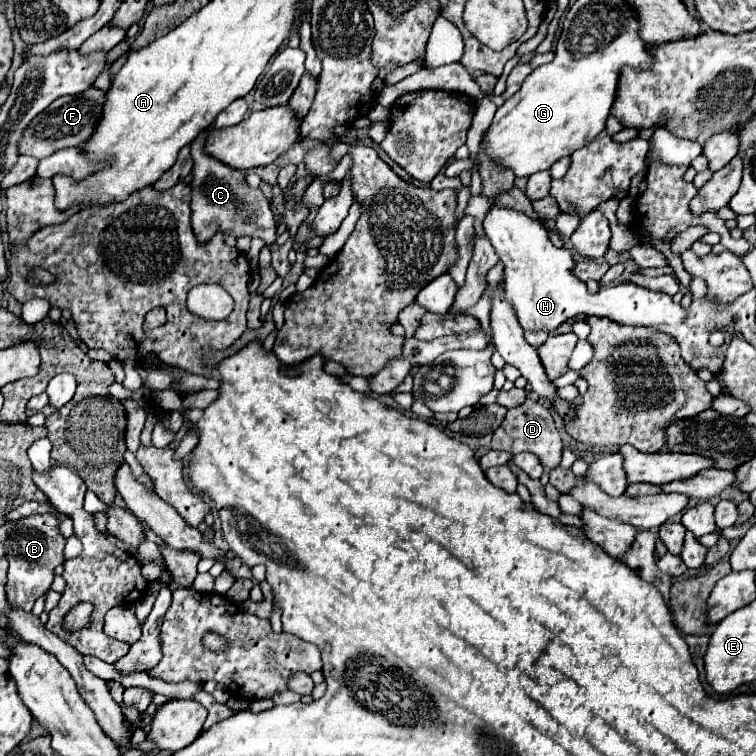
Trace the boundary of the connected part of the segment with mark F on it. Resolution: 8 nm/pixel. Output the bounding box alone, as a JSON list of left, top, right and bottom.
[17,88,105,160]

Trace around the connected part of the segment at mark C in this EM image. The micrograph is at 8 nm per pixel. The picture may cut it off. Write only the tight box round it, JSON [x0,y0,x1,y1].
[191,132,277,246]

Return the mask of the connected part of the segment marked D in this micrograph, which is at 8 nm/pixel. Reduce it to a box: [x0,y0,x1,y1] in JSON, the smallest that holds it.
[491,398,563,468]

